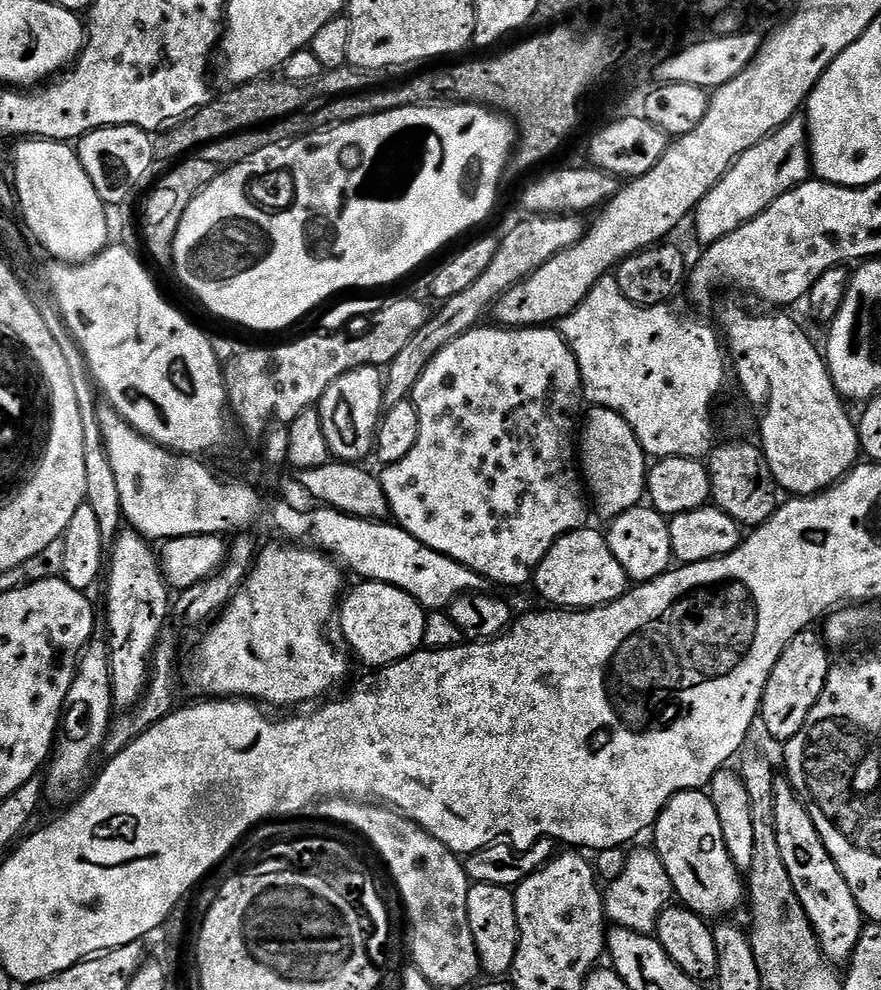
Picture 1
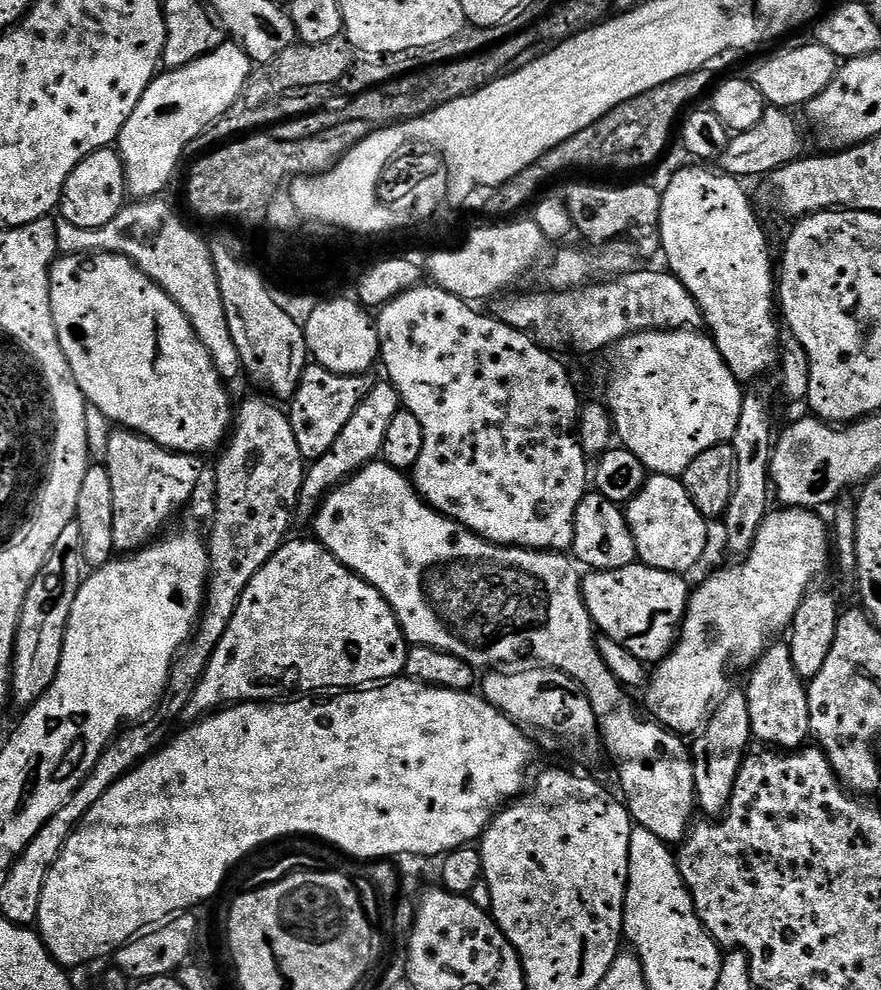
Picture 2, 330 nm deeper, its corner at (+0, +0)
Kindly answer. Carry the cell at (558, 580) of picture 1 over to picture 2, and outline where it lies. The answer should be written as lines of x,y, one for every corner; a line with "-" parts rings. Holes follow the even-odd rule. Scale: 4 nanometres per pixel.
637,562
609,572
589,571
583,577
582,587
588,613
597,629
614,642
618,642
618,646
626,646
626,650
630,650
634,658
643,660
645,665
652,666
663,660
676,647
690,595
690,584
684,580
687,579
683,575
663,572

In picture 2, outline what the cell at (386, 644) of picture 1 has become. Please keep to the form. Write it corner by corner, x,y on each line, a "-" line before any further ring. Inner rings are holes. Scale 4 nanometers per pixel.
292,538
273,554
270,562
266,562
266,566
262,566
262,570
258,570
258,574
254,574
254,578
250,578
250,586
246,586
242,598
236,604
234,614
230,618
230,626
226,626
226,634
222,634
218,646
212,651
206,670
196,684
196,689
190,698
190,702
184,708
183,719
188,722
195,722
205,714
211,714
237,702
272,702
277,698
287,697
289,694
320,692
323,688
360,690
365,686
375,685
377,682
397,679
403,673
405,655
406,641
404,632
400,629
398,618
394,614
392,607
386,602
386,598
382,598
382,594
378,590
374,590
374,586
370,586
370,582
366,582
361,576
351,572
342,562
338,562
338,558
334,558
334,554
330,554
330,550
323,548
319,540
315,538
295,540
295,538

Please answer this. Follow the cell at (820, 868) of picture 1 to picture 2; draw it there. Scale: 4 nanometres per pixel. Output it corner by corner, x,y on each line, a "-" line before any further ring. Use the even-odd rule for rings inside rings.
787,643
775,644
765,648
763,656
756,661
751,669
752,677
749,678
746,686
752,736
764,743
761,745
771,746
776,750
799,750
809,743
813,735
810,726
808,684
800,677
798,670
794,670
794,658
790,654

